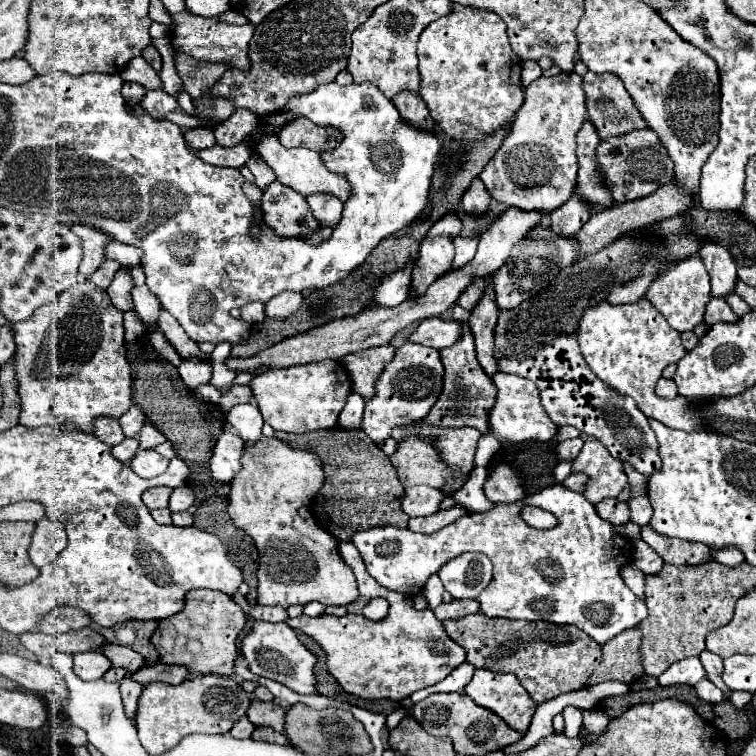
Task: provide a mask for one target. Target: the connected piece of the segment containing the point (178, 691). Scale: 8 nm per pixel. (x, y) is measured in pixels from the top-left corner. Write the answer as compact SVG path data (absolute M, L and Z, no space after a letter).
M198 675L196 679L186 679L180 685L156 681L146 685L138 697L136 711L138 737L150 755L160 755L176 747L182 741L182 737L190 733L230 731L234 721L246 715L248 705L250 705L248 693L240 689L240 683L236 683L232 677Z

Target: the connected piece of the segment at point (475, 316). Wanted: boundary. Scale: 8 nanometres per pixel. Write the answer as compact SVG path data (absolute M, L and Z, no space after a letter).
M492 277L486 279L486 287L484 287L484 293L480 299L482 301L478 301L470 313L468 325L476 339L478 361L482 365L482 369L490 375L490 373L498 371L496 359L494 359L494 327L496 327L496 317L498 317L498 305L494 299Z

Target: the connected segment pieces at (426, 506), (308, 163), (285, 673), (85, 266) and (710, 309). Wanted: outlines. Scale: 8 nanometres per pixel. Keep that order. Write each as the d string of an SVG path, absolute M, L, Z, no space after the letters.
M418 485L410 487L404 493L404 511L410 517L420 517L420 515L430 515L438 511L438 503L442 501L442 491Z
M276 135L264 137L264 141L260 145L256 145L256 147L252 147L252 151L258 151L258 155L264 157L264 161L274 169L276 179L280 183L296 189L298 193L310 195L310 193L316 193L316 191L324 191L324 193L334 193L342 201L346 201L346 197L350 195L350 183L348 181L342 181L342 177L334 177L334 173L330 173L322 165L322 159L320 159L320 155L316 151L310 151L310 149L304 149L304 147L286 149L286 147L282 147L278 143L278 137Z
M256 621L252 631L246 633L246 637L242 639L242 653L244 653L244 659L248 661L248 667L254 675L262 675L272 681L278 681L296 693L318 695L316 677L314 677L316 655L300 643L294 629L288 627L286 623Z
M74 225L70 227L84 243L84 259L80 263L80 277L88 279L104 261L104 245L110 241L104 237L104 233L98 233L96 229L90 229L86 225Z
M710 299L710 303L706 305L706 313L704 313L704 323L716 325L720 321L736 321L738 317L734 315L734 311L726 305L724 299Z

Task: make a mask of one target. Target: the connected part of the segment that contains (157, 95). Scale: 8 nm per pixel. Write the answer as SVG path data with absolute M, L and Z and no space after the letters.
M148 91L144 95L144 99L140 101L140 107L144 109L146 115L150 115L158 121L164 121L166 115L178 107L178 101L176 101L176 97L168 95L166 91Z

